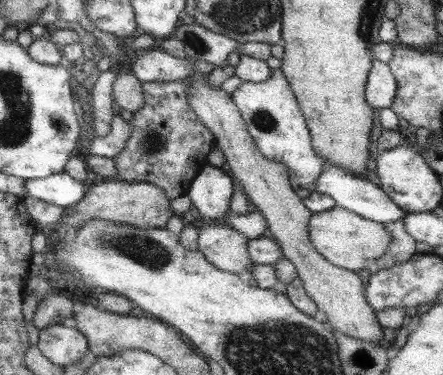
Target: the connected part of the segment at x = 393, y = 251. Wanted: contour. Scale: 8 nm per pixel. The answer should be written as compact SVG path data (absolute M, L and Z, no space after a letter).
M384 222L384 229L390 234L390 242L386 251L380 258L376 258L376 268L384 270L384 268L392 268L396 264L406 262L412 254L415 253L415 240L406 234L403 222Z

